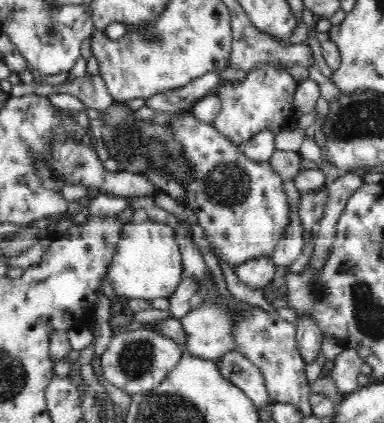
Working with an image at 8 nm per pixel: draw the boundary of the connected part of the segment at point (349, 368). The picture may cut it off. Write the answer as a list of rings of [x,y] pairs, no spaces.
[[[344,348],[333,361],[334,368],[330,377],[335,381],[341,397],[346,397],[360,388],[358,385],[358,375],[360,375],[363,360],[356,350]]]

